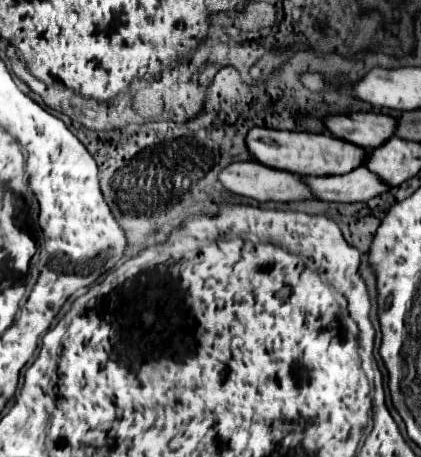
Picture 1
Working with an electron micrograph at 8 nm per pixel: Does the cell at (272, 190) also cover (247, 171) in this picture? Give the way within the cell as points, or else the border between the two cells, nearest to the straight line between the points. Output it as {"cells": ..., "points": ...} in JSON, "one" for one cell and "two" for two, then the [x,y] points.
{"cells":"one","points":[[263,183]]}

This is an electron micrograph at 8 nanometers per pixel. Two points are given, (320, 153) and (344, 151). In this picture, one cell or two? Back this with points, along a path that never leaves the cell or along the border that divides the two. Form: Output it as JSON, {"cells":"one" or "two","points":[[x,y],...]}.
{"cells":"one","points":[[332,149]]}

